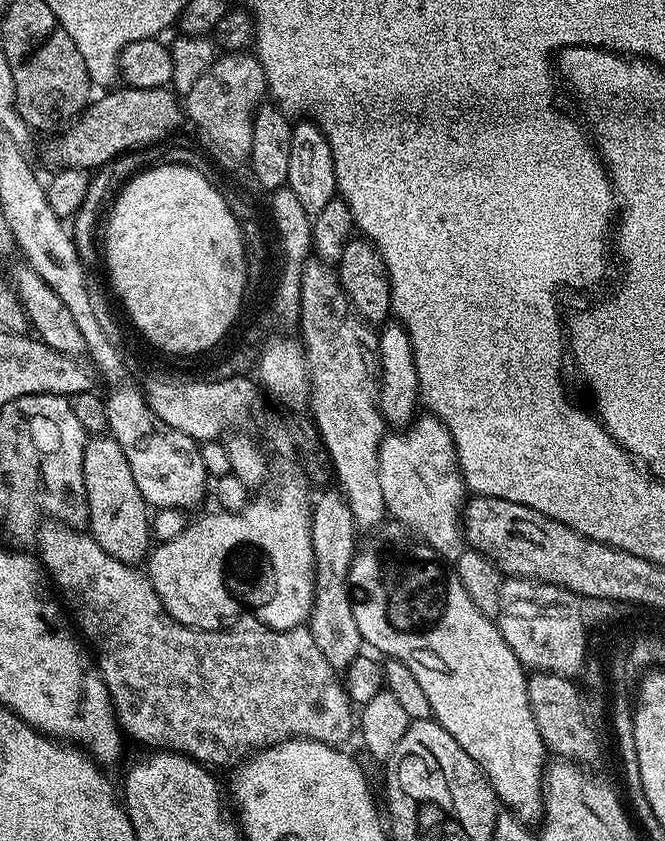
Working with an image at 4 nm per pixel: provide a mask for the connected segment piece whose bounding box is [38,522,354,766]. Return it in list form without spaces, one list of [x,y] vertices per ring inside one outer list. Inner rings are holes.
[[[52,522],[49,525],[49,528],[41,527],[38,532],[39,563],[42,565],[43,571],[50,577],[51,583],[53,585],[56,583],[60,587],[60,592],[64,595],[65,600],[63,603],[65,605],[68,603],[72,607],[73,617],[71,616],[71,619],[74,624],[74,619],[76,619],[75,627],[77,629],[80,627],[84,631],[83,639],[87,641],[94,653],[96,667],[99,668],[100,676],[112,699],[112,709],[116,712],[116,720],[119,721],[121,729],[129,737],[132,735],[134,739],[149,744],[147,747],[152,750],[180,752],[184,756],[199,760],[205,766],[213,766],[212,764],[236,766],[241,763],[242,758],[249,754],[255,754],[261,748],[269,748],[287,740],[313,740],[322,744],[340,746],[345,743],[343,740],[351,732],[353,735],[354,706],[344,693],[344,685],[337,669],[332,668],[330,662],[326,662],[326,654],[322,654],[322,650],[318,650],[318,645],[314,643],[314,638],[307,626],[291,628],[285,632],[271,630],[260,630],[264,632],[228,632],[232,630],[203,632],[197,628],[180,624],[164,608],[151,580],[137,565],[118,562],[118,558],[110,558],[110,554],[106,554],[106,550],[102,550],[102,546],[98,546],[98,542],[94,542],[91,535],[85,534],[83,531],[67,527],[59,522]]]

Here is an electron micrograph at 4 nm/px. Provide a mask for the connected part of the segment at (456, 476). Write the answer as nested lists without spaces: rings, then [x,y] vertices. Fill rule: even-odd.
[[[420,414],[403,430],[391,434],[384,436],[378,450],[378,483],[382,486],[387,515],[433,548],[441,560],[455,562],[466,551],[461,508],[466,500],[466,489],[464,477],[460,475],[460,466],[456,463],[456,447],[448,427],[437,416]]]

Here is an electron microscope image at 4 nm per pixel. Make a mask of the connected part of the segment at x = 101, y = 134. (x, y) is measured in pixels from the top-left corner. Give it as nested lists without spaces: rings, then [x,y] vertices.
[[[120,86],[105,92],[108,93],[101,100],[93,99],[84,115],[59,137],[61,140],[56,156],[61,160],[61,165],[83,170],[100,168],[104,163],[105,167],[129,150],[146,148],[167,140],[177,131],[175,128],[180,124],[180,116],[182,120],[181,101],[177,93],[168,88],[142,90]]]

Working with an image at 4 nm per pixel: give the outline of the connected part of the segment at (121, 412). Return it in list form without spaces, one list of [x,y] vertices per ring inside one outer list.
[[[118,385],[106,399],[106,420],[114,440],[122,446],[126,462],[133,471],[134,482],[143,500],[153,509],[189,510],[204,498],[208,472],[197,441],[166,425],[152,410],[143,391],[128,385]]]

